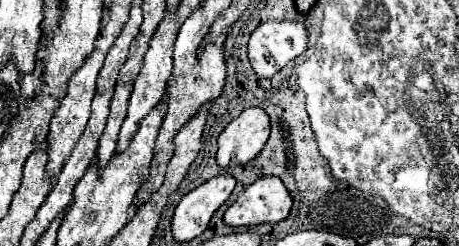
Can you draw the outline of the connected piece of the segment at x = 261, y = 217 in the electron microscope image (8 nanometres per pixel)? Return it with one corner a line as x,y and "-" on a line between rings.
259,178
259,182
247,186
247,190
243,190
243,194
227,208
223,222
227,226
277,224
289,216
291,204
291,194
279,178

